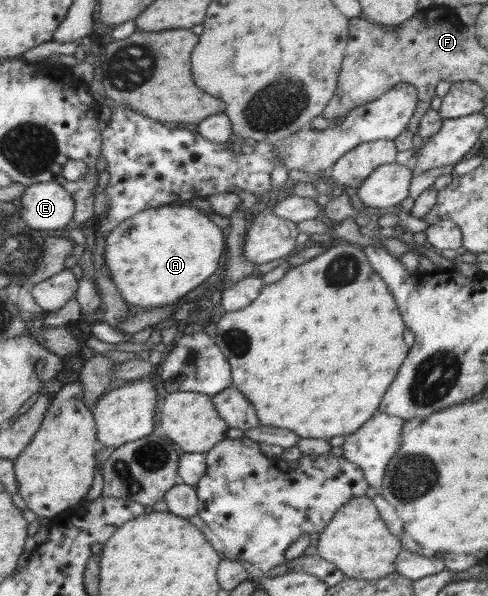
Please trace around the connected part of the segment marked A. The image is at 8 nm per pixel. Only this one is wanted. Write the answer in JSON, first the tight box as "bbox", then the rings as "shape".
{"bbox":[102,206,226,310],"shape":[[[155,206],[122,221],[105,237],[102,255],[123,299],[142,310],[171,305],[211,277],[221,263],[226,236],[199,208]]]}

